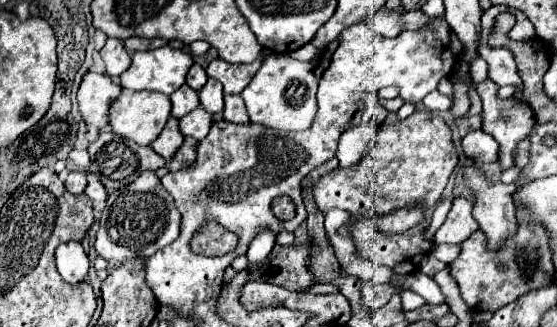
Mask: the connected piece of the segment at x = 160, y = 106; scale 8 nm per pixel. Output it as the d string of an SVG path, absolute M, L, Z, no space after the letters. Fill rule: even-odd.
M121 93L109 109L109 123L117 135L149 145L163 131L169 113L171 101L163 93Z

